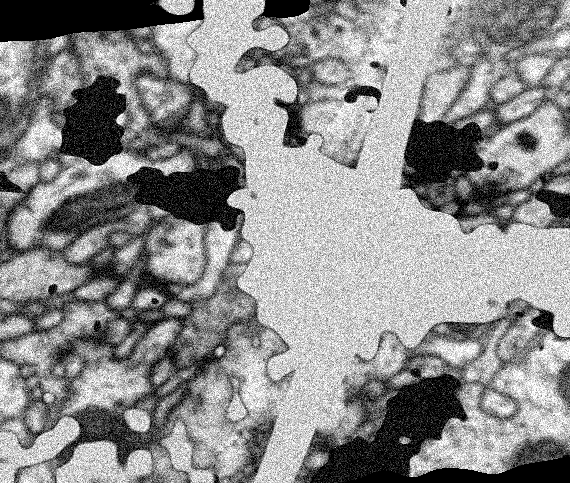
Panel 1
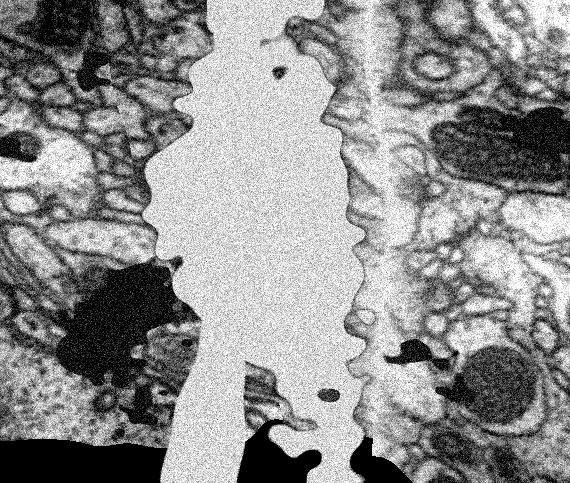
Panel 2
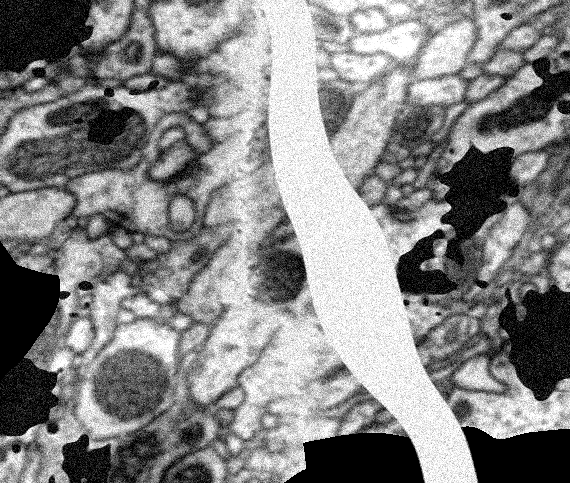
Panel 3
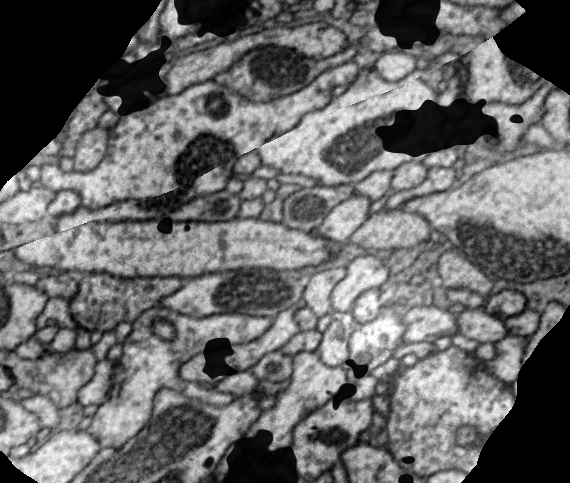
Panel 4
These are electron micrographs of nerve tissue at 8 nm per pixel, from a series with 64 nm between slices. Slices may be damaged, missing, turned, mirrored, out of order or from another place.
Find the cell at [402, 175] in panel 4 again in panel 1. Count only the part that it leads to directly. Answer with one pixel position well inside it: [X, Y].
[511, 87]

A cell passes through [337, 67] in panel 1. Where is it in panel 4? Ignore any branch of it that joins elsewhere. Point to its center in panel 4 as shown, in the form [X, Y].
[366, 307]

